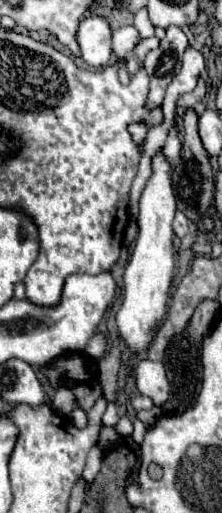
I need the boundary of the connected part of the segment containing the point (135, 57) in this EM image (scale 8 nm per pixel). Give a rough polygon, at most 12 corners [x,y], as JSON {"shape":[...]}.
{"shape":[[143,39],[125,55],[127,71],[135,74],[143,67],[149,51],[159,47],[159,39]]}

